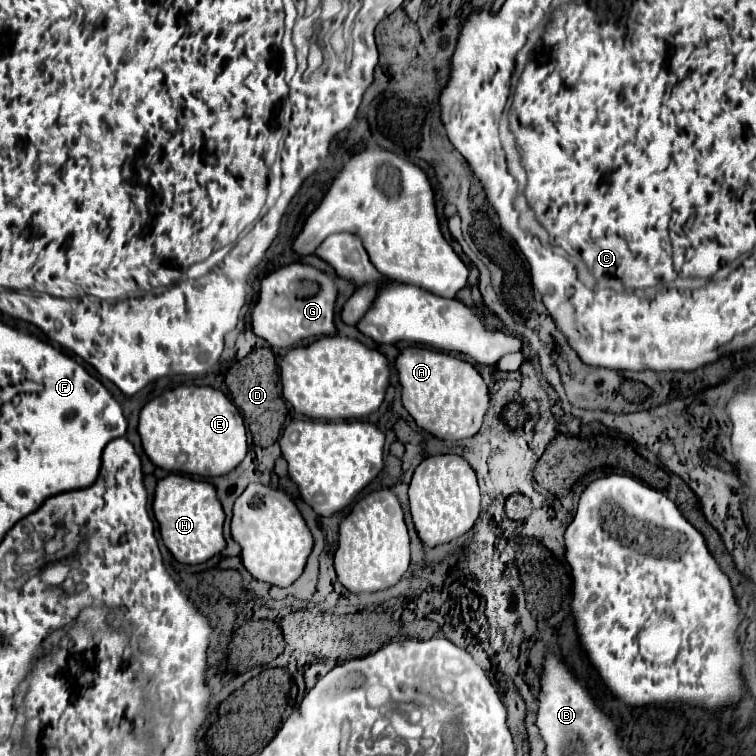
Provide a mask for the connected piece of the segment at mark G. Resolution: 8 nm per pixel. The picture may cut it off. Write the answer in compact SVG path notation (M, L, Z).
M298 262L282 266L260 280L258 302L252 310L252 332L274 348L292 348L304 338L336 334L334 302L336 288L332 274Z

